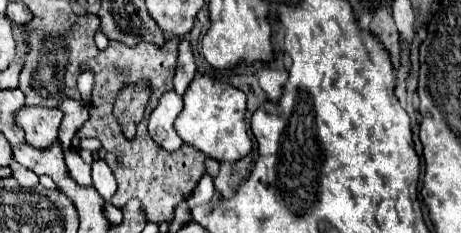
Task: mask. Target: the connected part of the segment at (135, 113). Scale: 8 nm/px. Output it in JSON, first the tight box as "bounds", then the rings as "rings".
{"bounds":[113,81,151,138],"rings":[[[142,81],[128,86],[122,90],[122,94],[117,95],[113,114],[128,138],[134,138],[151,93],[150,85]]]}

